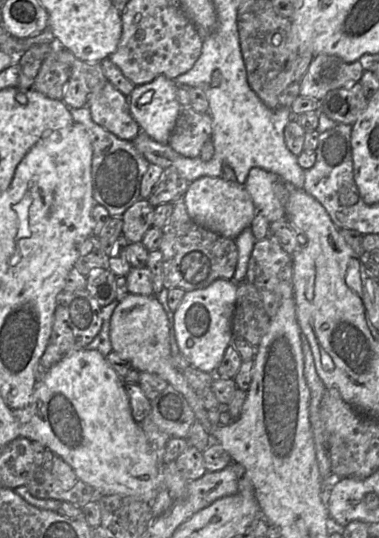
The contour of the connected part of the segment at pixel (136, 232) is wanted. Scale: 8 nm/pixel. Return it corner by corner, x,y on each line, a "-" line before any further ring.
140,199
124,213
122,235
130,244
141,242
152,227
154,209
147,199

